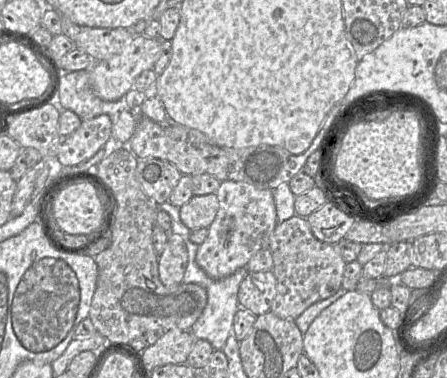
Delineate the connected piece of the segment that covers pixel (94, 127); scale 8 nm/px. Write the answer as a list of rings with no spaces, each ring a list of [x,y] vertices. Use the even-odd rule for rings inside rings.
[[[107,114],[82,120],[80,127],[67,137],[62,137],[56,159],[62,166],[73,166],[87,161],[104,147],[111,137],[112,121]]]

